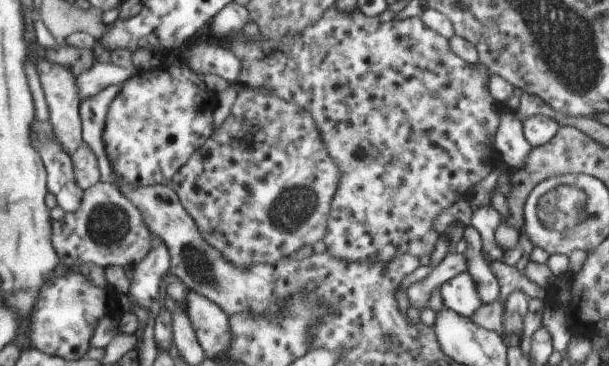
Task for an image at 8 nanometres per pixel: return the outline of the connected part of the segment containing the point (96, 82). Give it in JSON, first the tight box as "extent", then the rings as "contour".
{"extent":[78,62,137,101],"contour":[[[97,62],[93,69],[78,76],[81,97],[87,101],[99,95],[107,87],[123,85],[137,72],[135,64],[130,67],[121,67],[109,62]]]}

